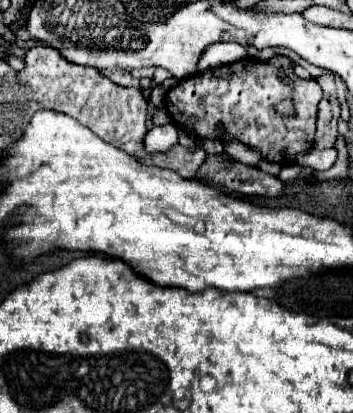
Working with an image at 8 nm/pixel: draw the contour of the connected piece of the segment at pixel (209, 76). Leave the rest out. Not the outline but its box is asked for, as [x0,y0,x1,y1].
[166,56,322,166]

